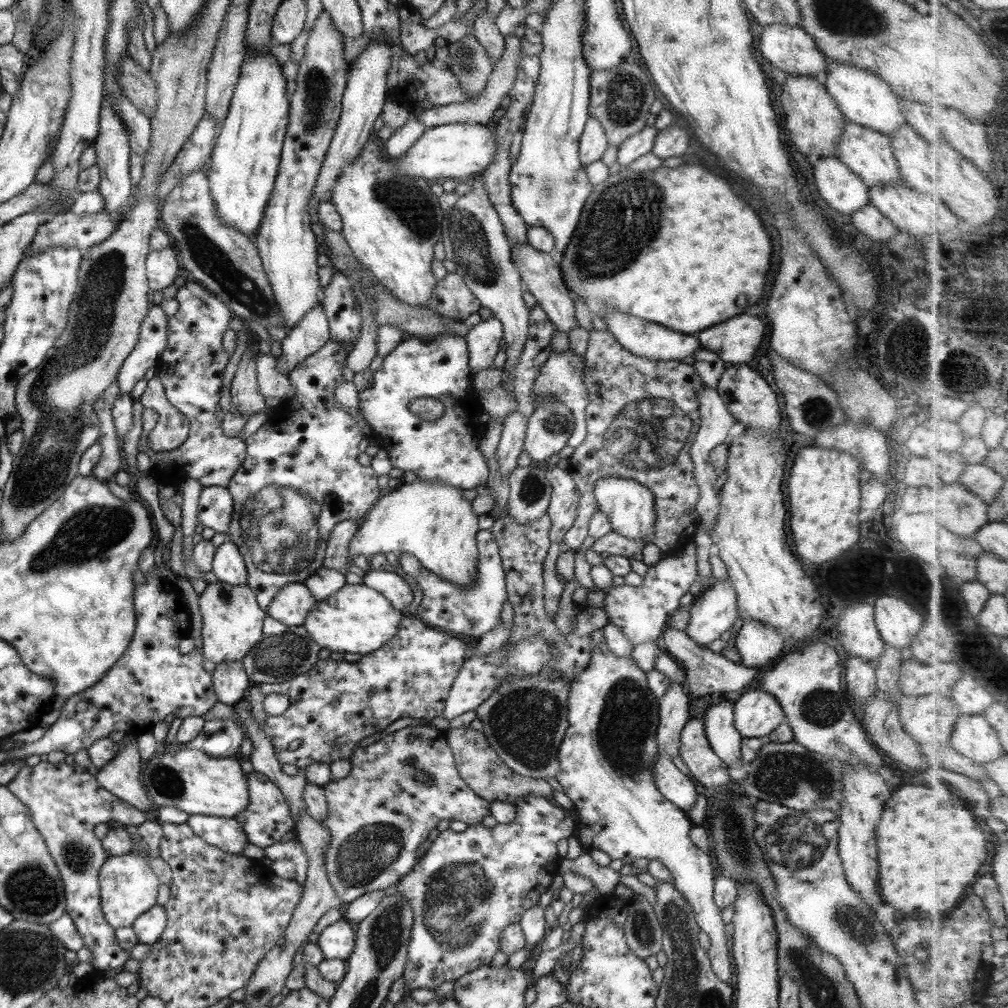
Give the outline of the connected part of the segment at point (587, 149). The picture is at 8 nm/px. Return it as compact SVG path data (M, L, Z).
M589 116L581 136L579 136L578 157L582 165L591 164L595 160L600 160L601 154L607 148L607 137L603 133L603 127L595 118Z

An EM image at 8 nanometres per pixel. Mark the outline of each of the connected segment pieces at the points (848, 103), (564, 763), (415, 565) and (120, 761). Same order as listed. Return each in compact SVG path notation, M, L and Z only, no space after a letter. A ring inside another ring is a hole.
M827 58L822 82L844 119L852 124L887 136L897 133L906 124L898 98L879 76L851 64L837 64Z
M607 644L591 645L589 662L569 684L567 692L567 729L557 748L559 772L553 776L561 785L562 792L572 802L571 809L577 812L574 832L584 852L601 850L610 860L621 860L632 864L636 858L657 859L670 872L673 887L683 895L695 913L695 923L710 941L706 954L711 971L720 982L727 983L733 974L724 923L718 906L713 902L713 866L708 853L701 851L689 841L689 830L693 823L686 813L671 804L655 786L653 781L653 758L657 756L656 731L658 721L658 698L649 690L646 672L640 670L629 655L616 656L607 649Z
M480 530L476 533L475 547L477 548L477 575L468 586L456 586L456 584L450 584L449 581L441 579L439 575L435 575L421 566L411 554L401 553L398 555L398 567L401 568L402 574L411 576L423 593L423 598L414 612L417 619L442 632L449 630L449 632L460 634L460 636L465 634L465 636L474 636L475 638L490 631L499 622L499 612L506 599L505 573L491 530Z
M135 743L123 745L115 757L97 771L96 781L101 788L144 813L157 807L139 782L139 757Z

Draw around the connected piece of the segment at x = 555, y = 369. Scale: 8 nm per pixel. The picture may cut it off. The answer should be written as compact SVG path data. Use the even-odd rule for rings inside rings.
M570 350L564 353L555 353L552 351L549 353L549 357L545 359L545 363L539 367L533 383L531 383L531 406L537 408L543 398L549 398L553 396L555 400L559 400L567 410L570 410L574 417L574 429L567 439L566 445L569 448L577 448L584 436L586 435L586 422L585 422L585 406L587 406L587 389L585 389L585 383L583 383L583 365L584 359L577 357Z

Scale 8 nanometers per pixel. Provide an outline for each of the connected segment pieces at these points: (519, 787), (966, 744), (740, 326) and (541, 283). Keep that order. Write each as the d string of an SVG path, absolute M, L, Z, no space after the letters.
M469 727L457 729L448 728L445 734L447 745L449 745L451 749L459 777L463 779L463 782L465 782L479 798L486 800L488 803L497 800L497 802L509 802L509 804L513 804L517 798L535 796L553 802L551 795L552 788L545 779L529 778L513 772L513 770L505 766L505 763L493 752L493 749L488 745L481 731L475 731Z
M961 714L950 745L965 756L984 765L1001 761L1007 753L1000 734L983 716Z
M739 314L694 334L700 348L717 354L723 362L745 365L763 340L765 324L759 318Z
M525 242L513 245L513 249L510 249L510 258L515 270L519 272L524 289L533 295L547 319L553 323L553 328L568 334L569 330L577 326L577 320L573 316L575 311L573 308L573 294L567 290L565 283L563 283L561 269L559 269L555 254L545 254L540 250L535 250L529 243Z

